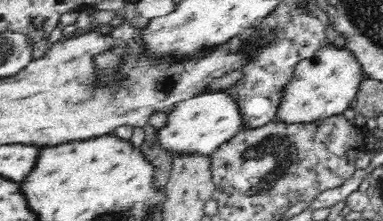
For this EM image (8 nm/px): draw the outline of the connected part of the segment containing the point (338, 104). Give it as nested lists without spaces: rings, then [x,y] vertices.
[[[326,44],[315,55],[303,59],[295,67],[293,79],[285,87],[284,101],[276,119],[289,123],[313,122],[342,114],[353,104],[359,93],[359,85],[367,78],[355,52]]]

